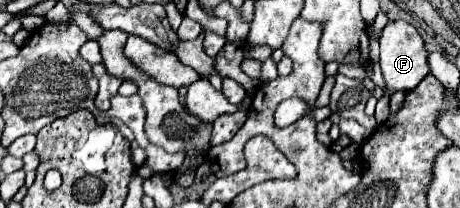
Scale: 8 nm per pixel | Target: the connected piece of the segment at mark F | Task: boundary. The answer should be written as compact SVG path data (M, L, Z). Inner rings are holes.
M395 20L395 22L387 22L387 26L381 32L381 72L383 78L387 82L385 94L383 98L379 98L377 102L377 110L375 110L375 120L379 124L383 124L389 116L389 96L397 90L413 90L427 74L429 74L429 66L427 66L427 50L423 48L423 38L419 36L417 28L405 20Z

